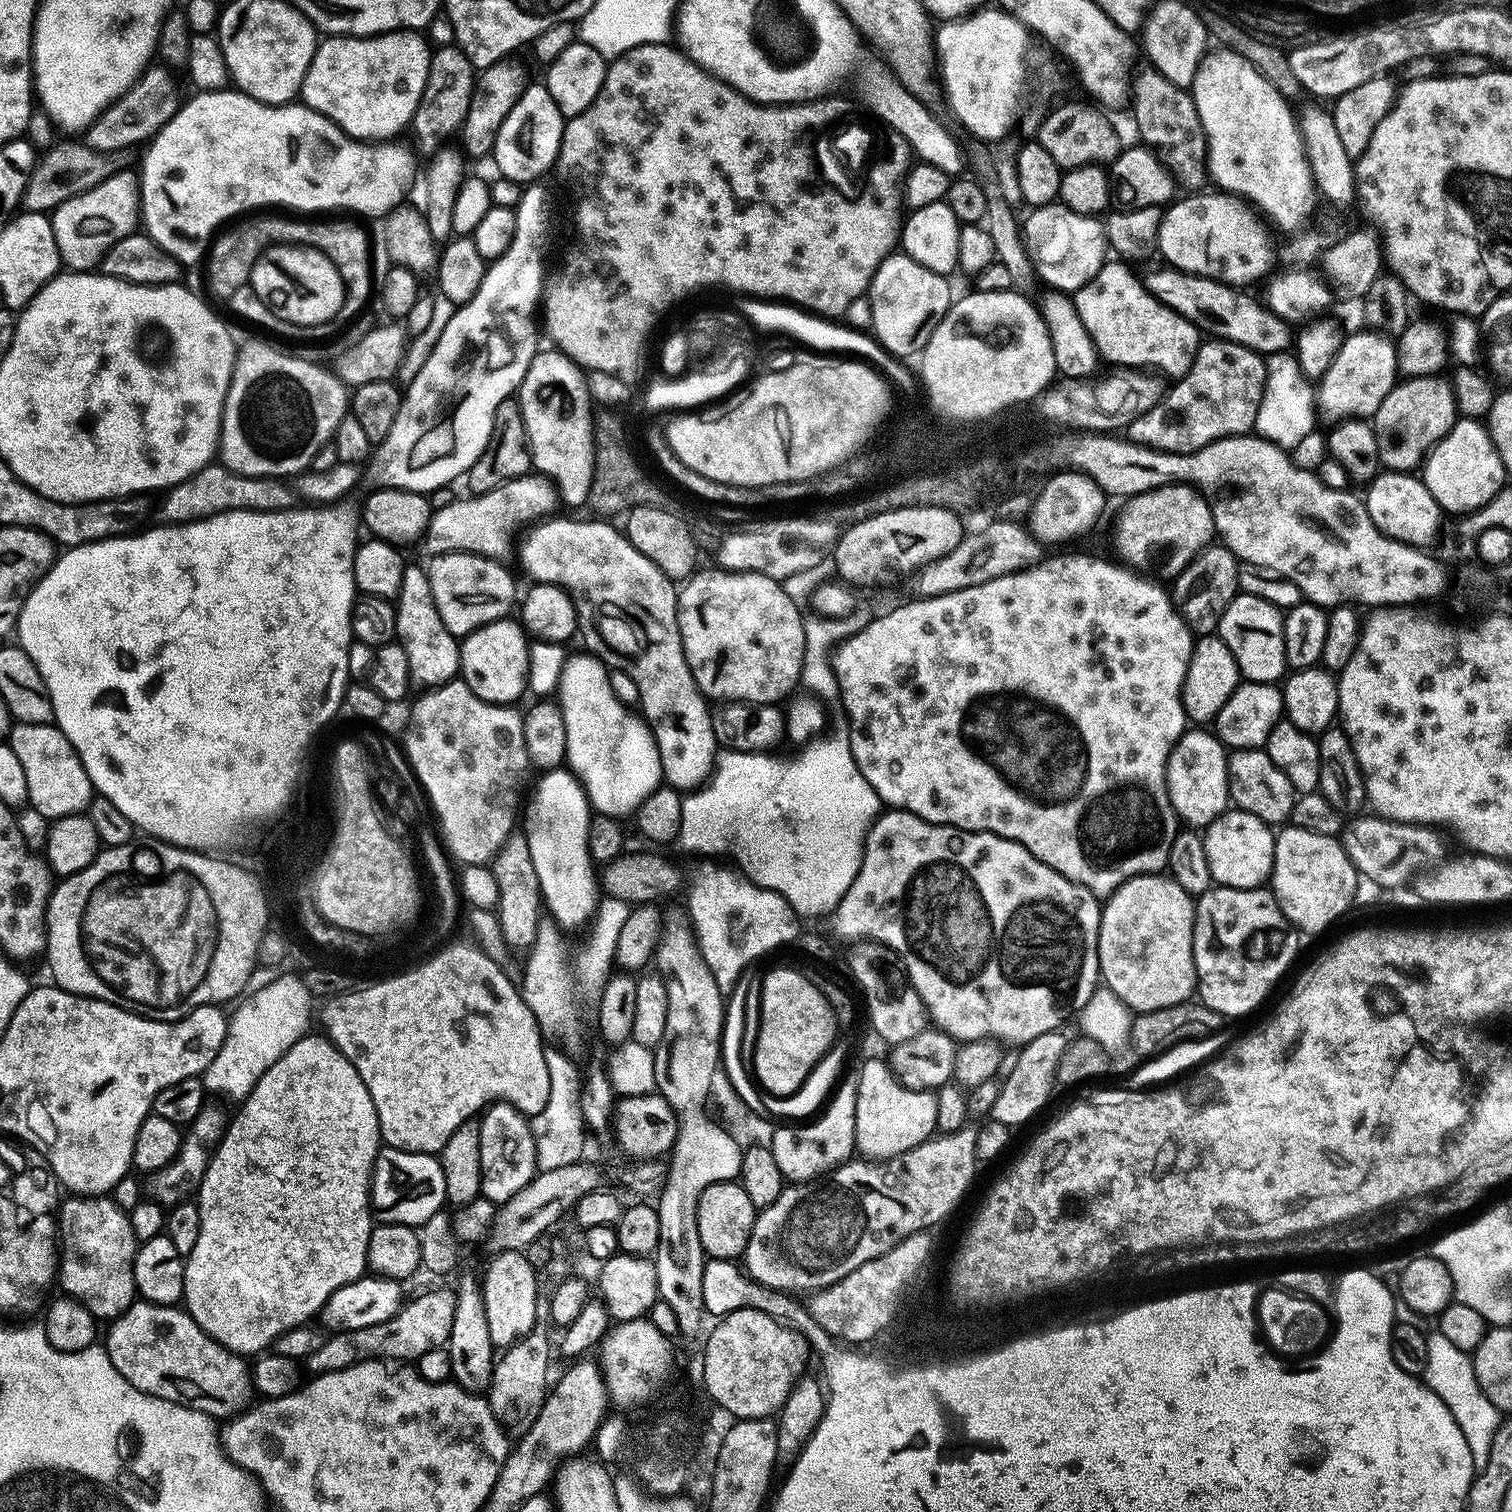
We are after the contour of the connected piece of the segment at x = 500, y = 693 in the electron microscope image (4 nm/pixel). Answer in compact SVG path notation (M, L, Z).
M515 619L495 620L463 637L459 675L478 698L491 704L515 705L528 688L529 649L529 637Z

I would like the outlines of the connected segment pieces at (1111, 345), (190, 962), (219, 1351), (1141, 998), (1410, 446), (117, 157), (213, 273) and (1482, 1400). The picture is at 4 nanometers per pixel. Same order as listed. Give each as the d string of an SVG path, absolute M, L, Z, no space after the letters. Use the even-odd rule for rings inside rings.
M1105 262L1094 274L1092 280L1085 280L1081 288L1075 292L1074 299L1078 318L1082 318L1082 326L1086 326L1088 336L1092 339L1092 346L1101 357L1104 356L1112 366L1148 366L1161 373L1170 372L1173 376L1180 376L1187 372L1196 359L1196 350L1202 343L1202 333L1195 324L1192 324L1182 314L1172 308L1167 308L1161 300L1154 298L1144 287L1140 276L1131 272L1129 265L1124 262Z
M172 876L168 884L156 884L156 888L136 888L136 884L128 884L128 880L108 880L108 884L92 896L88 912L76 916L76 944L80 945L80 956L84 956L88 972L112 992L114 1006L136 1004L136 1010L144 1008L144 1016L148 1008L172 1012L172 1004L180 1000L180 992L188 992L188 988L204 976L204 969L210 967L212 913L213 908L208 908L208 892L196 884L196 876Z
M140 1298L111 1321L109 1328L106 1351L110 1362L138 1390L197 1408L213 1418L235 1418L253 1403L249 1361L207 1336L183 1307L149 1304Z
M1153 874L1151 876L1136 876L1128 880L1116 892L1107 897L1100 913L1100 933L1098 934L1098 958L1100 959L1100 974L1106 987L1119 998L1133 1013L1139 1014L1150 1010L1162 1010L1166 1006L1183 1004L1193 999L1196 992L1196 967L1194 966L1194 954L1192 953L1192 927L1196 917L1196 906L1193 897L1189 896L1178 882L1168 874Z
M1443 375L1397 383L1383 398L1371 421L1372 429L1376 431L1381 465L1389 472L1411 473L1419 469L1434 445L1456 425L1457 419L1452 385Z
M76 142L58 144L43 153L29 173L28 184L24 188L21 200L25 211L49 213L70 197L88 191L116 172L133 169L136 164L132 160L132 154L134 154L132 148L122 147L115 151L98 152L80 142L79 144Z
M264 214L249 215L244 218L249 218L249 220L241 219L236 222L241 222L241 224L233 223L228 226L233 226L233 228L225 227L211 241L210 251L206 256L206 264L208 260L208 284L218 295L227 297L245 287L249 283L252 267L256 265L257 258L259 258L261 252L271 248L273 244L299 241L301 239L300 232L316 232L314 246L319 252L324 252L326 258L337 262L348 260L346 291L344 293L344 304L340 307L340 316L344 318L346 316L348 316L347 318L355 317L365 307L363 304L368 300L368 287L372 284L372 268L368 265L368 236L358 225L351 224L348 220L297 218L292 214L280 214L284 216L260 215ZM295 218L300 220L295 220Z
M1438 1330L1427 1333L1426 1342L1426 1370L1423 1374L1423 1381L1428 1385L1442 1402L1454 1414L1454 1422L1466 1434L1466 1446L1470 1448L1473 1465L1483 1466L1490 1458L1490 1448L1494 1446L1494 1436L1500 1429L1502 1413L1482 1394L1482 1386L1478 1386L1478 1378L1474 1378L1474 1366L1472 1357L1467 1352L1458 1350L1454 1342L1449 1342Z

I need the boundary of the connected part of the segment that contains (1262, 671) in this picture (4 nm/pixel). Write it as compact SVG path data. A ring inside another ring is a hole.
M1240 592L1230 602L1230 606L1226 606L1226 614L1222 614L1220 619L1218 635L1230 654L1234 654L1234 662L1245 681L1276 684L1285 675L1284 618L1281 609L1275 608L1270 602Z

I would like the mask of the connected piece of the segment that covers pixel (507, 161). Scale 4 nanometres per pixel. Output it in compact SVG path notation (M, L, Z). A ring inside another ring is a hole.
M529 83L518 98L514 110L506 114L502 126L496 132L494 157L501 177L521 186L539 181L544 171L551 169L560 153L560 143L566 117L560 113L550 90L543 84Z

